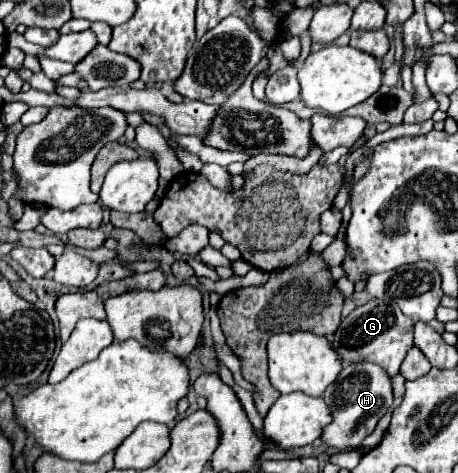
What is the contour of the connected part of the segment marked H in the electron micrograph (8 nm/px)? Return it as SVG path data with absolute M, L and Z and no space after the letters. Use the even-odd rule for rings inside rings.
M353 363L343 367L335 383L331 383L323 393L325 403L333 413L333 423L323 431L323 443L327 447L359 447L361 441L375 429L377 421L393 405L393 385L391 377L375 363Z

